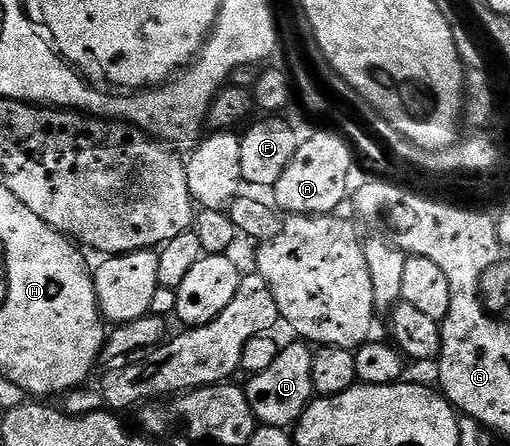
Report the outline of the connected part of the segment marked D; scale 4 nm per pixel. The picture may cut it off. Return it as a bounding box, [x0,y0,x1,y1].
[245,341,315,428]

